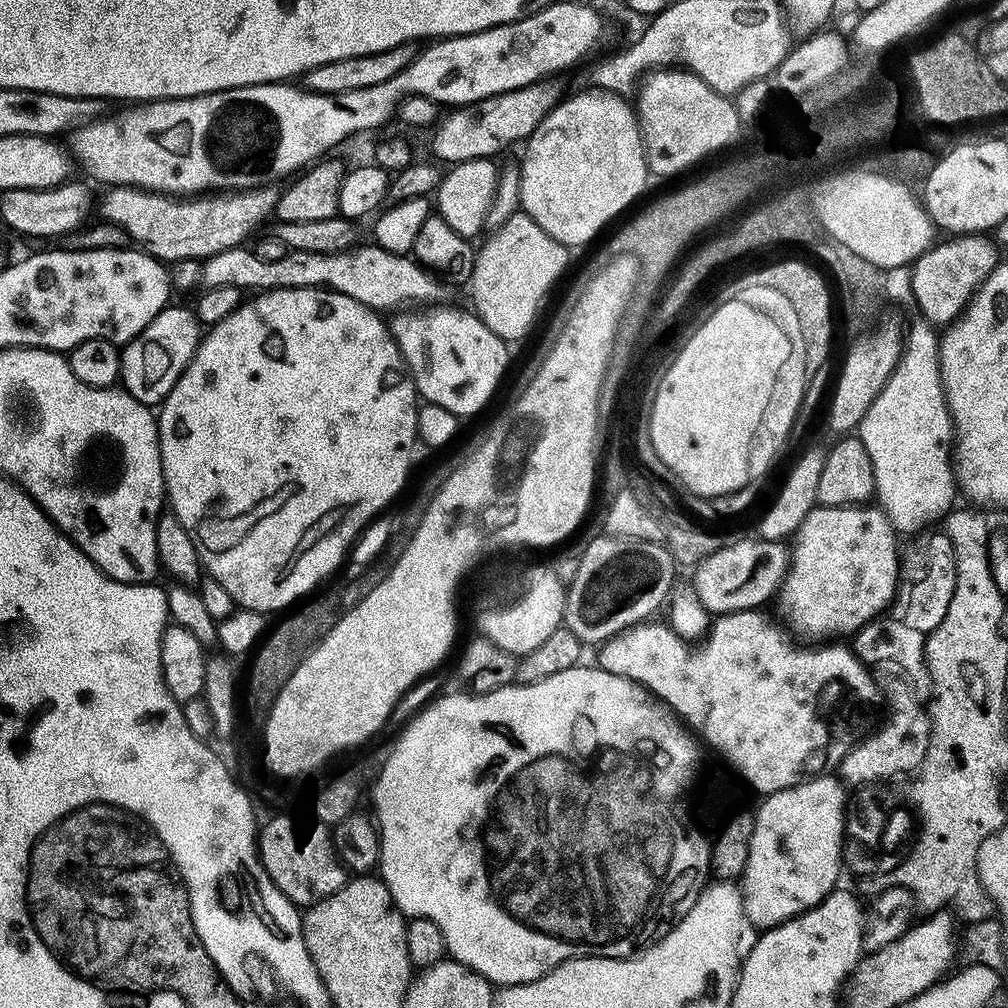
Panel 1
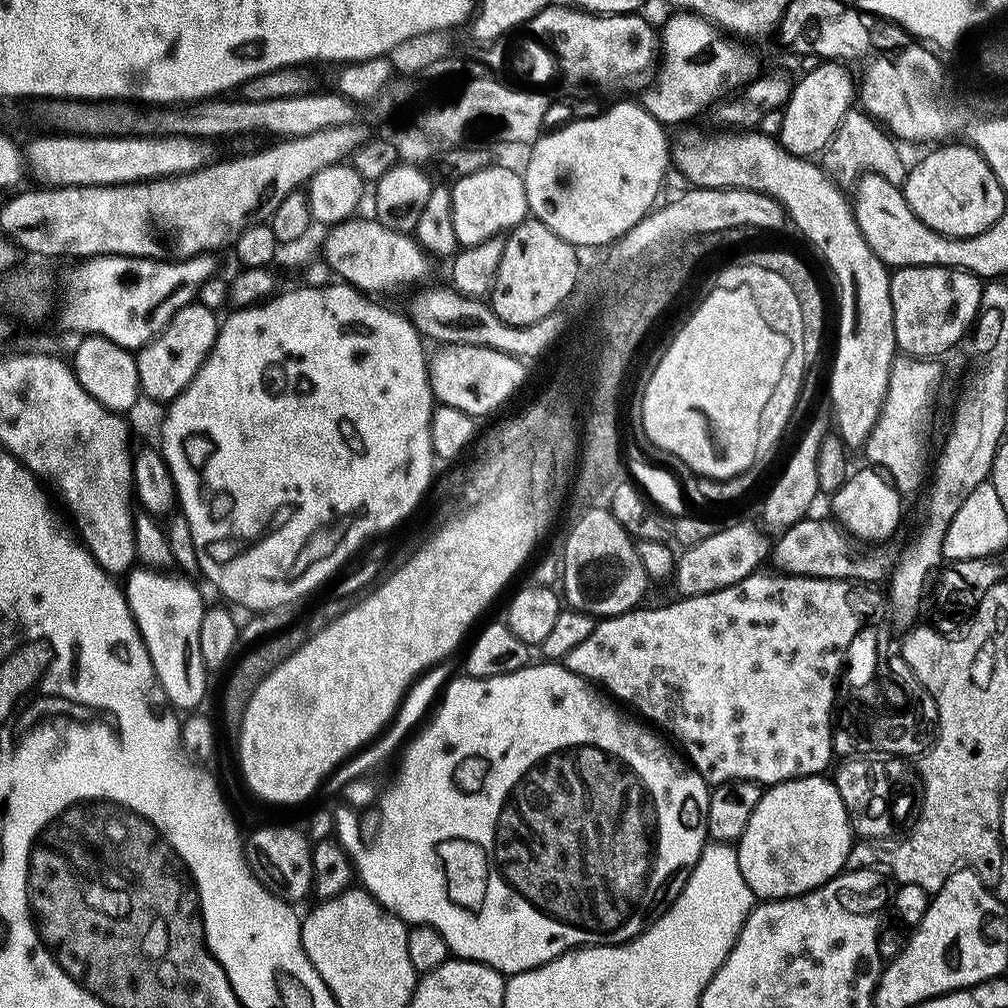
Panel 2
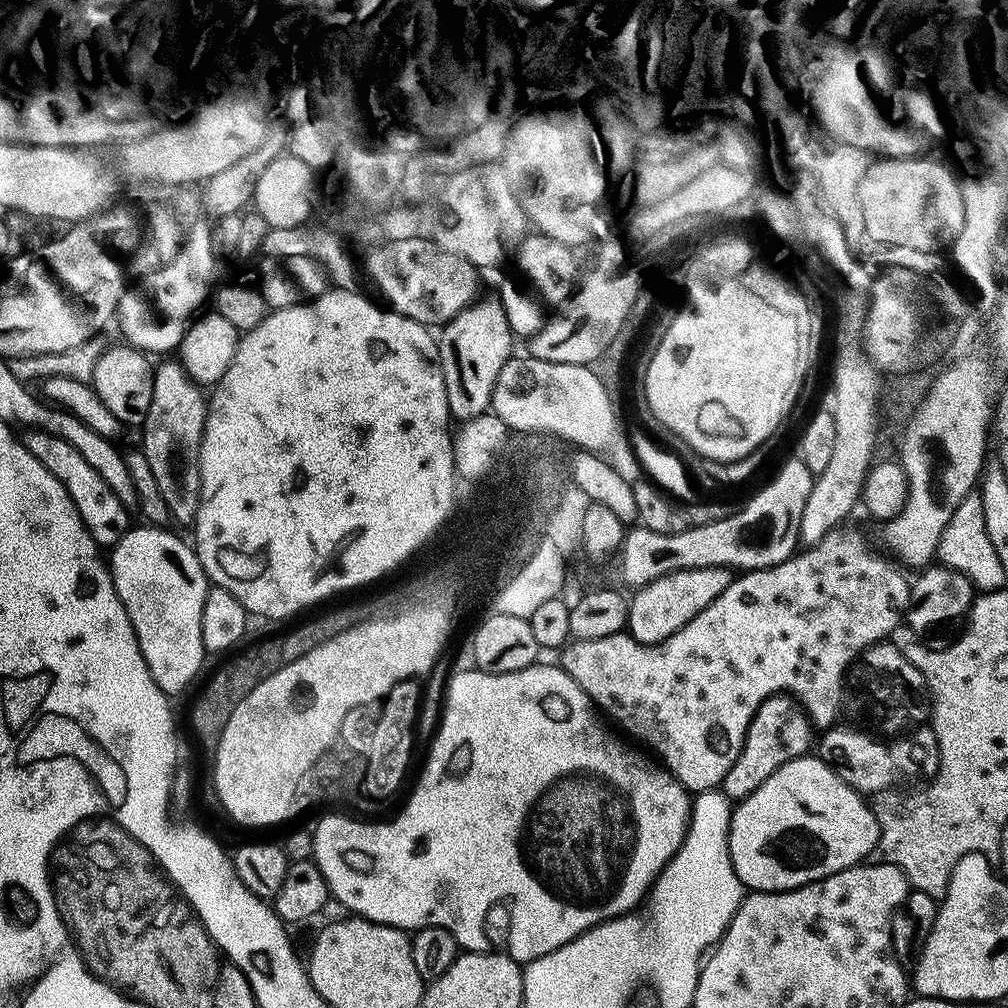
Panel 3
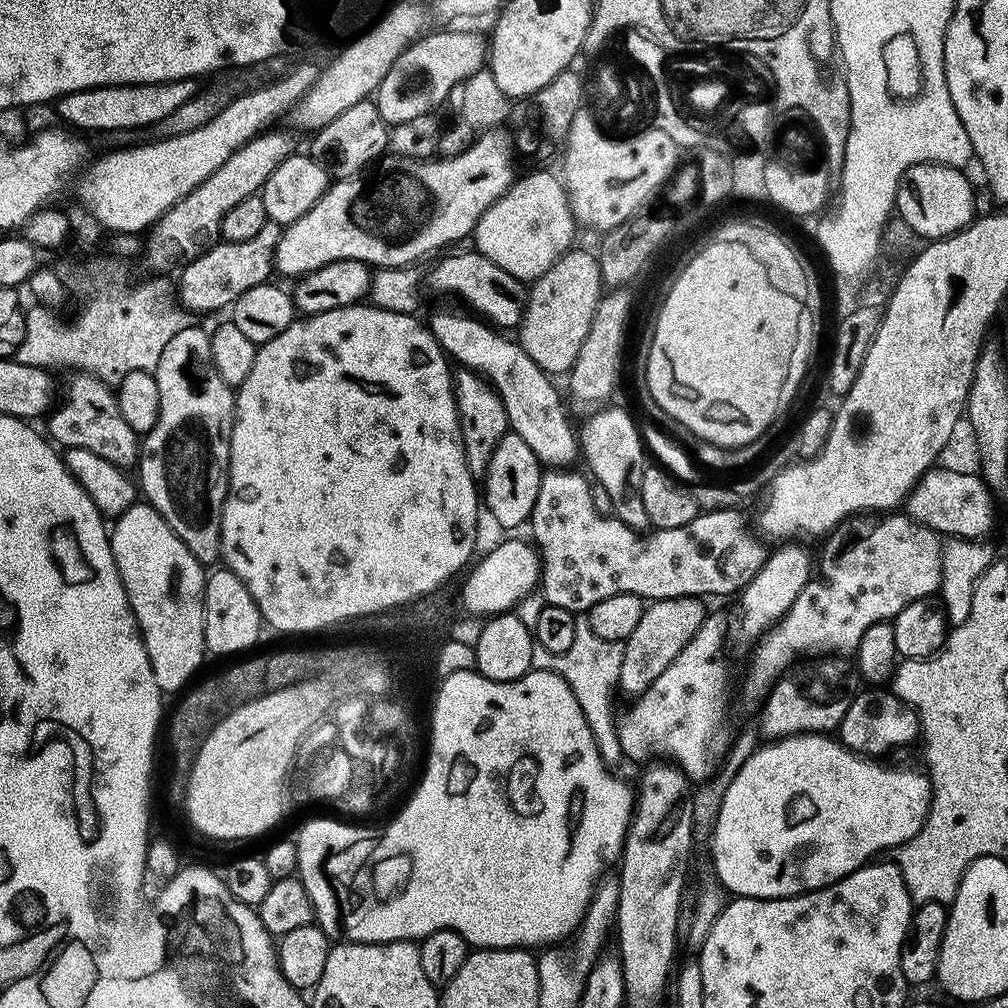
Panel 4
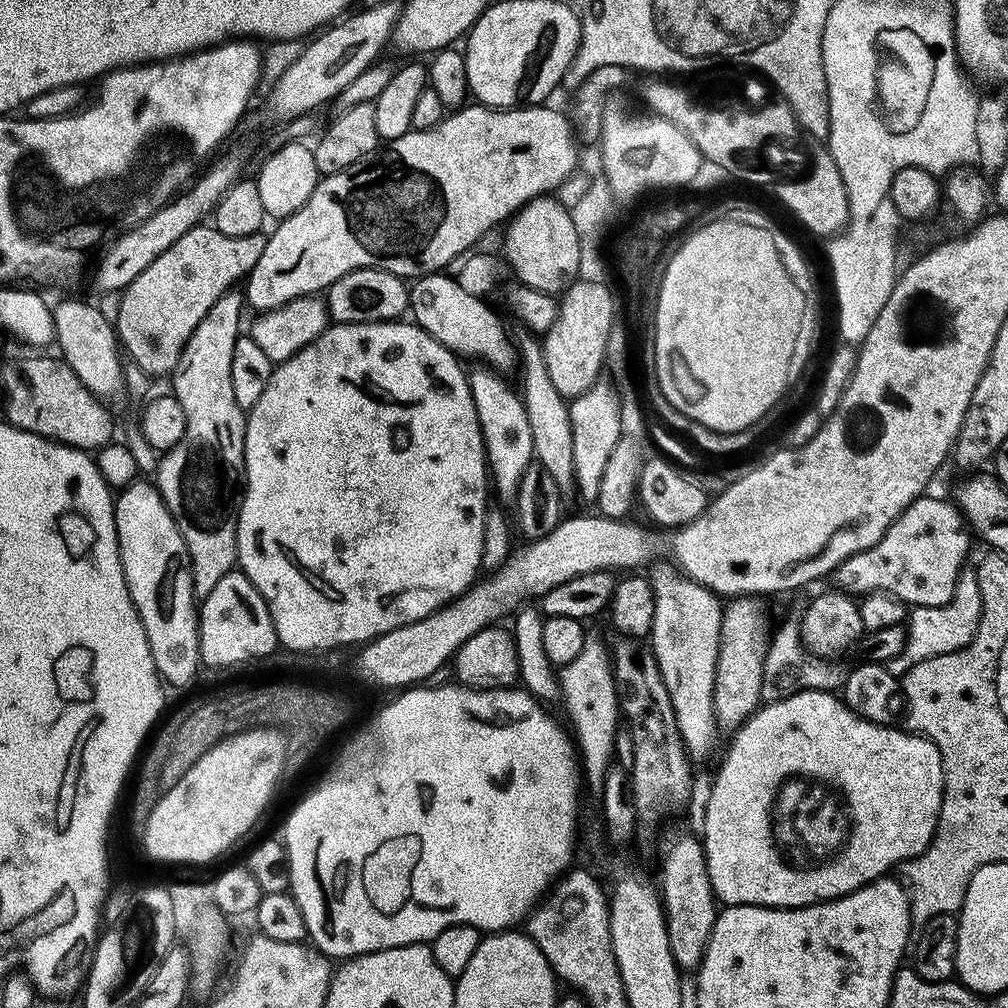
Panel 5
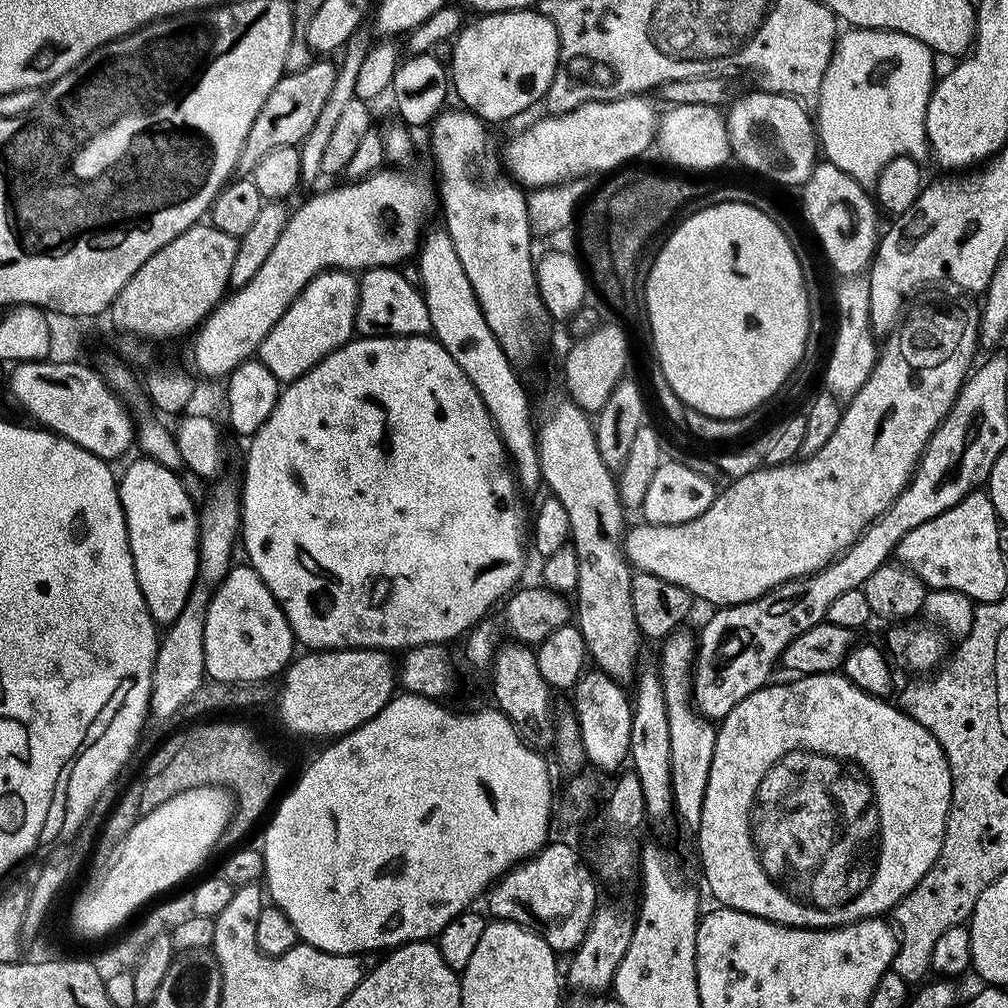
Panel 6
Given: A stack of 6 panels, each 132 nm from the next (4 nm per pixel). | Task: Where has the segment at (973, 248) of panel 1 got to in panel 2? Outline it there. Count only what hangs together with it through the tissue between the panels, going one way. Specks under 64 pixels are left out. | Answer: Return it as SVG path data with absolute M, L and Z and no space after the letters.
M914 266L891 273L890 302L893 303L897 349L910 357L940 358L964 335L969 335L982 308L981 277L960 268Z

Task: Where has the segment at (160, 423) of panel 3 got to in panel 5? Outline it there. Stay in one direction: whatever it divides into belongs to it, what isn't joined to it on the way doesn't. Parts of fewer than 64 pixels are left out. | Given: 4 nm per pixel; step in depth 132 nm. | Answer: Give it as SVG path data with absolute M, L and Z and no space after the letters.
M231 290L214 302L214 306L211 306L210 310L206 312L206 316L198 322L198 326L190 334L177 360L176 367L170 373L170 380L172 380L170 392L171 395L178 398L178 402L182 406L182 414L186 414L186 430L184 431L183 438L173 448L169 448L167 452L159 457L159 464L154 473L155 486L159 490L162 499L166 502L166 506L170 510L170 514L174 518L174 522L178 526L182 538L186 542L186 550L192 563L192 593L195 594L197 601L200 602L204 601L206 594L210 594L210 590L214 590L215 584L221 578L226 578L226 574L233 572L238 564L236 559L236 531L238 530L240 504L244 501L244 486L246 483L244 478L244 451L246 450L246 426L248 425L245 409L238 406L238 398L234 398L234 385L230 382L230 362L234 359L234 342L242 332L242 328L240 328L240 315L246 312L245 293L238 291Z

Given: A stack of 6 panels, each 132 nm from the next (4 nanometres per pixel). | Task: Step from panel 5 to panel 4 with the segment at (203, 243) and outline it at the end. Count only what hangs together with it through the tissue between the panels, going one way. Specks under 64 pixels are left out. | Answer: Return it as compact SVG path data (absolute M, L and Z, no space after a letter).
M268 234L262 236L264 240L260 240L256 244L256 240L250 238L244 242L232 243L225 240L219 241L215 246L211 247L204 254L195 258L195 260L189 261L184 267L186 267L180 278L180 288L178 284L178 298L181 305L190 311L195 311L199 314L205 314L210 310L218 310L220 308L227 309L234 301L245 293L246 290L252 289L254 286L258 286L269 281L269 274L273 273L275 265L276 246L260 246L260 244L266 244L268 240Z

